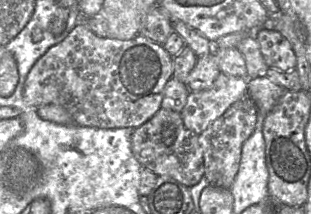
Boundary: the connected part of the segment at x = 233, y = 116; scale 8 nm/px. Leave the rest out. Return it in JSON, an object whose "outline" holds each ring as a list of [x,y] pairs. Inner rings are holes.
{"outline":[[[246,94],[199,135],[204,161],[204,178],[210,185],[227,189],[232,185],[239,168],[243,143],[254,132],[256,122],[257,108]]]}

